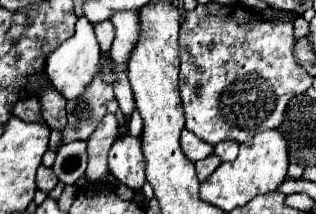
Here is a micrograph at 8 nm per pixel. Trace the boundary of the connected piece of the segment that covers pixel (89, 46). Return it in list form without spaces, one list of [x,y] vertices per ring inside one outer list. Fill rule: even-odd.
[[[82,16],[76,22],[76,32],[72,38],[64,40],[54,52],[50,52],[50,56],[46,58],[46,76],[52,82],[52,86],[66,98],[66,100],[76,100],[78,96],[82,96],[82,92],[86,90],[86,86],[90,84],[90,80],[98,74],[100,68],[100,58],[102,52],[98,48],[98,40],[94,34],[94,26]]]

